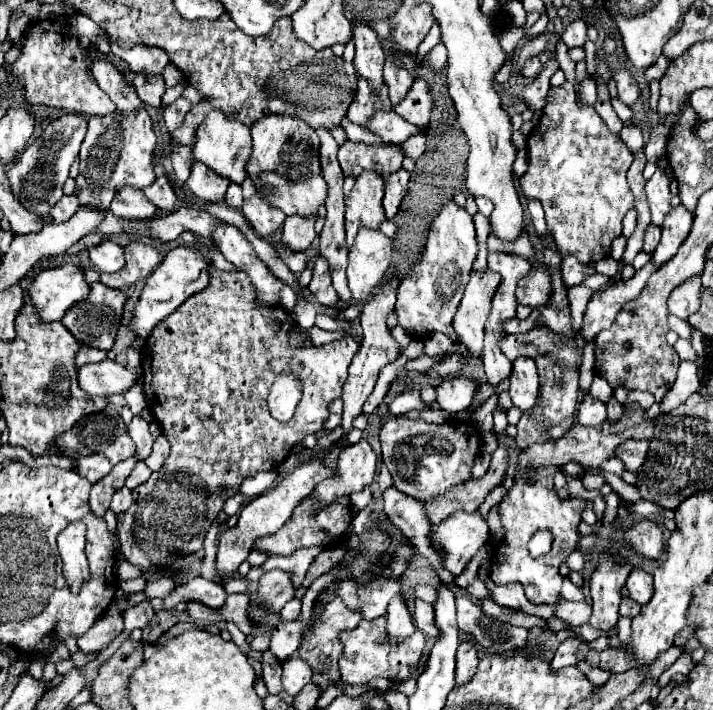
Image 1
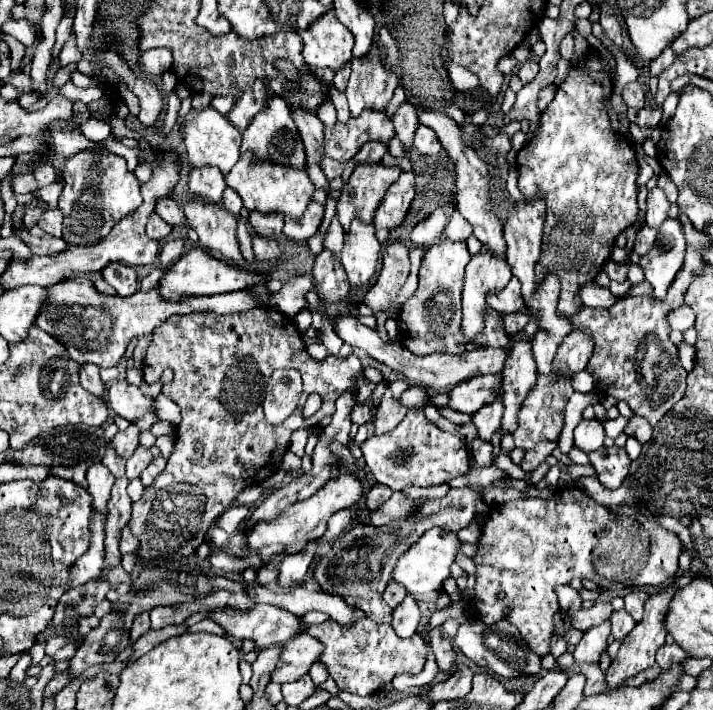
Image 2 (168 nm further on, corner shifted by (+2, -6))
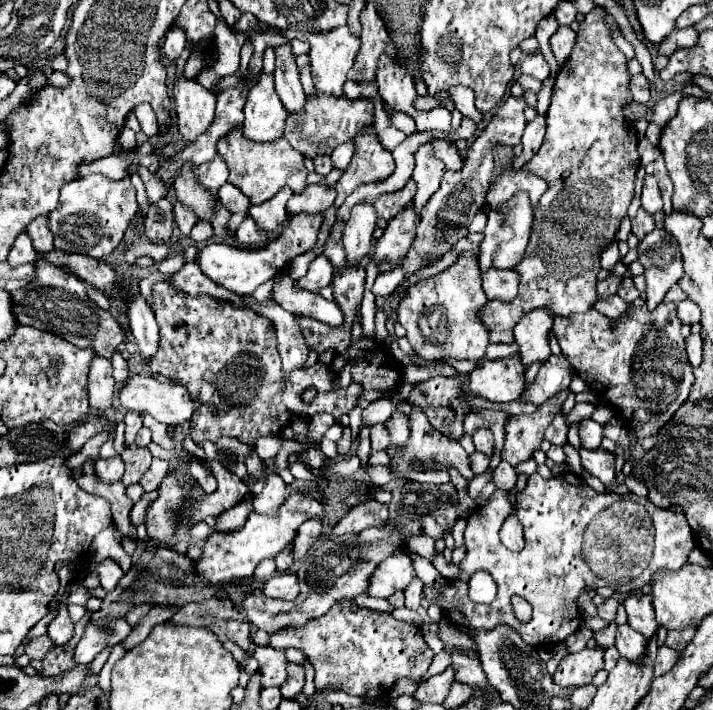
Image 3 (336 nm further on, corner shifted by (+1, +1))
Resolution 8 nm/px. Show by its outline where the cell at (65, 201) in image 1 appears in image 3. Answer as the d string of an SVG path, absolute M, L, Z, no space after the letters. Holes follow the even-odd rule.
M47 216L35 218L35 220L29 224L27 234L31 234L33 248L35 248L39 254L51 252L51 248L53 248L53 236L51 236L51 230L47 228Z

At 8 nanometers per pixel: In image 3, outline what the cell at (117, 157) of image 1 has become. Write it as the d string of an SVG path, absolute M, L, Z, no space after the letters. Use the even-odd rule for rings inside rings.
M93 174L67 182L61 186L59 206L49 214L49 228L55 236L53 246L63 252L75 252L101 260L121 244L123 234L137 218L137 212L139 206L135 200L135 188L129 178L115 182Z

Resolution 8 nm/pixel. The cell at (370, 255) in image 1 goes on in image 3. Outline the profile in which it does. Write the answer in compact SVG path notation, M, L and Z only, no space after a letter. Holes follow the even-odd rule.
M359 202L351 210L351 218L345 222L343 244L349 262L361 262L363 256L369 254L373 246L373 230L375 230L377 214L373 204Z

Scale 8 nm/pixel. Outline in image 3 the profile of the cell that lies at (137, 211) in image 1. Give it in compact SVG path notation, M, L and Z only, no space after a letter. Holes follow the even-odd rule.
M163 198L163 204L149 206L145 218L145 236L151 242L169 242L171 232L173 232L173 210L171 202Z

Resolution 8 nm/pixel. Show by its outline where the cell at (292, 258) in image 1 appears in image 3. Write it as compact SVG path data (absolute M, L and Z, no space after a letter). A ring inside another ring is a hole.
M247 216L247 218L241 222L241 226L235 230L235 238L237 238L241 244L249 246L249 248L259 248L259 246L265 246L265 244L269 242L267 232L261 230L261 228L255 224L255 220L251 220L251 216Z

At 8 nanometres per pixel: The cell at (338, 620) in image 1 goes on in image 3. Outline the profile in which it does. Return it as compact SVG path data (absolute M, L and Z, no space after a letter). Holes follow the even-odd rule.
M257 646L253 656L257 656L259 662L259 672L261 672L261 688L271 688L271 686L281 686L283 680L287 678L285 666L285 654L283 650L275 650L271 646L261 648Z

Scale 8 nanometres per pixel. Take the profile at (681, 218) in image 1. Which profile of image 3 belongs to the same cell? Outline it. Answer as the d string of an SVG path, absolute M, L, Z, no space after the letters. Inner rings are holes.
M661 228L653 230L639 242L639 262L645 268L645 304L647 310L655 310L673 284L683 276L683 264L679 256L679 246Z

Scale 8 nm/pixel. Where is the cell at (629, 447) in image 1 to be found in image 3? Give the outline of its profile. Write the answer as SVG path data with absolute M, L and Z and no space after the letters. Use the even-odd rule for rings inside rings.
M581 448L579 456L581 456L583 468L589 474L597 476L605 486L615 484L615 458L611 454L607 454L603 448L599 448L599 450Z

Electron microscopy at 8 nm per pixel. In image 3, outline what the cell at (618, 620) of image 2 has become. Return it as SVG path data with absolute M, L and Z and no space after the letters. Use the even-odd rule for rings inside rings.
M625 624L625 626L617 628L615 648L619 650L621 658L625 658L633 664L641 664L645 658L645 650L647 650L647 638L643 634L635 632L629 624Z

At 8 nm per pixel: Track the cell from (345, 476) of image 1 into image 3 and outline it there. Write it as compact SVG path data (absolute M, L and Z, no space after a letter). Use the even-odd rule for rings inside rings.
M293 492L289 500L281 504L277 516L261 516L251 512L243 530L233 534L213 532L207 538L205 546L201 548L201 558L193 560L195 574L207 586L223 584L235 578L249 578L263 558L273 558L291 542L291 538L295 536L295 530L305 522L305 518L313 518L319 514L323 514L323 504L305 492Z

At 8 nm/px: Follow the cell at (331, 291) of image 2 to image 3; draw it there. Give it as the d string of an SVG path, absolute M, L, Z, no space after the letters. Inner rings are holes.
M343 220L335 222L335 226L331 230L331 236L327 238L327 244L325 244L325 250L323 250L323 254L331 260L331 264L337 270L343 270L343 266L347 266L347 258L345 258L341 236L343 236Z

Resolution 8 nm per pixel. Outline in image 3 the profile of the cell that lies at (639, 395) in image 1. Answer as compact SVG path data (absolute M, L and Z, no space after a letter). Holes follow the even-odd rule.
M602 406L596 408L591 418L598 422L601 425L607 424L609 420L615 415L615 411L613 408L609 406Z

